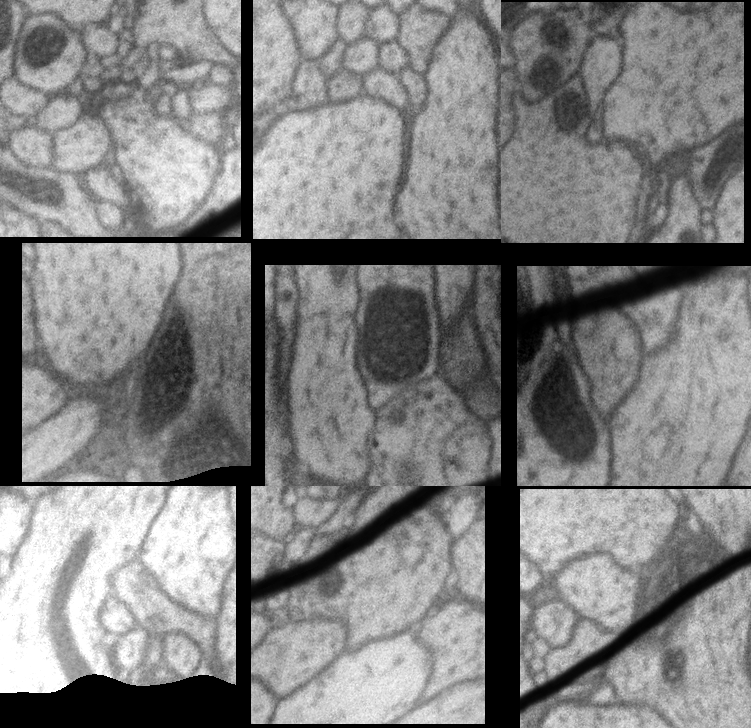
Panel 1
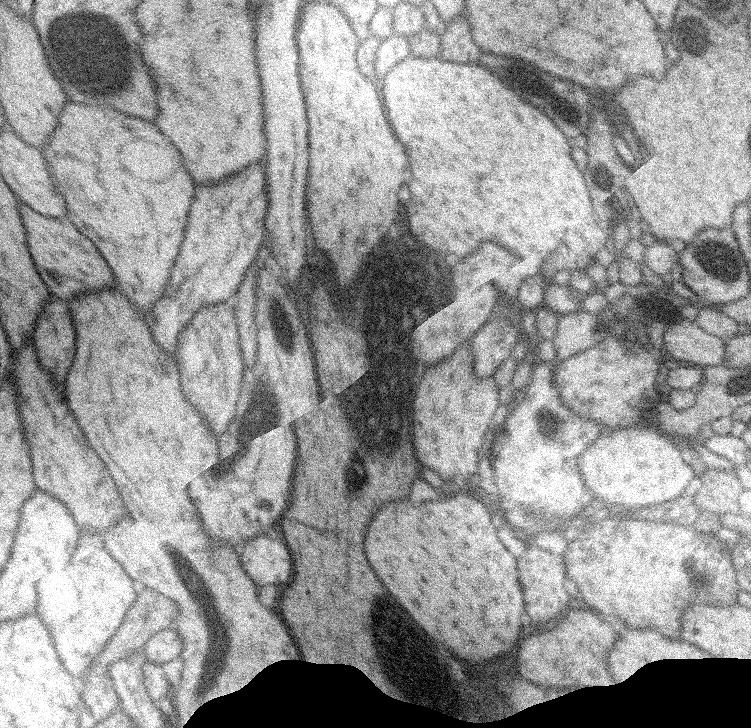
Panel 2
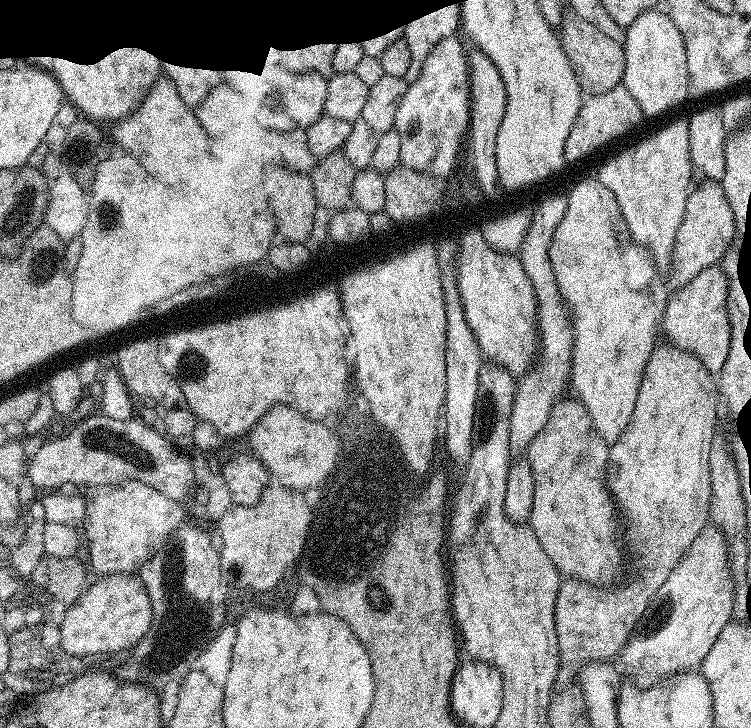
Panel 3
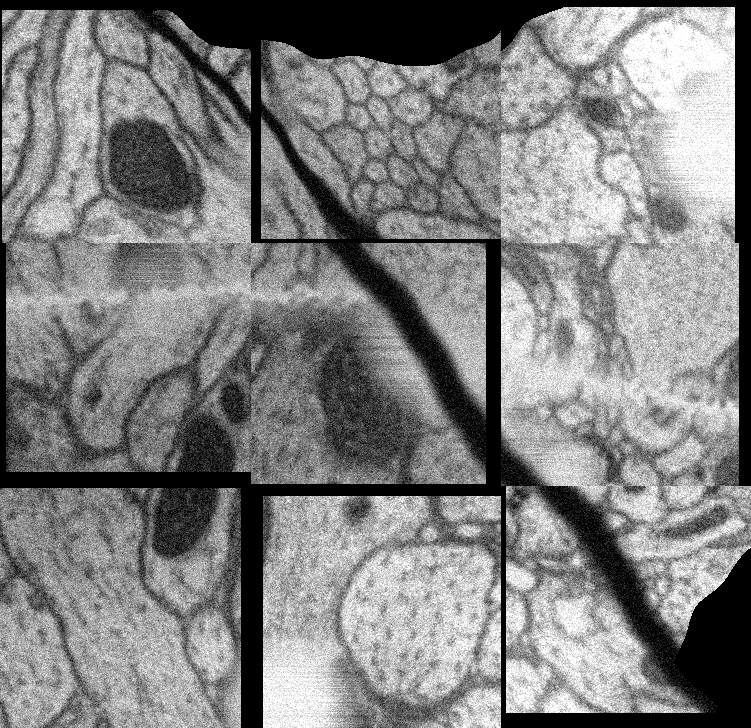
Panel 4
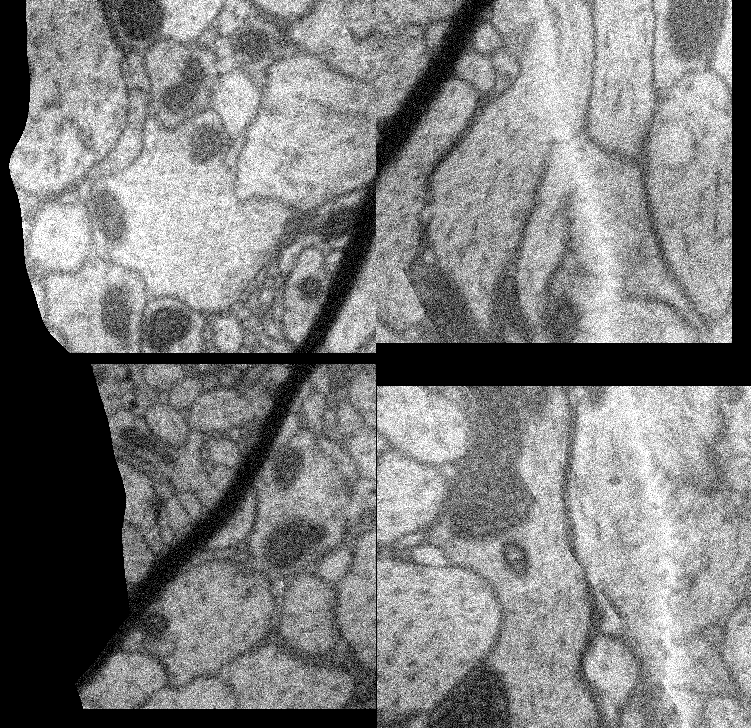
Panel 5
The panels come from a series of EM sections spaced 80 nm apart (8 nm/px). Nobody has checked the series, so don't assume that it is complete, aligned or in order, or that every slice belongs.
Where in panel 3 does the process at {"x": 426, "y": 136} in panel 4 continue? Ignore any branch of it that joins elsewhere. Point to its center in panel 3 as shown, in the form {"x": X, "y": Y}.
{"x": 292, "y": 197}

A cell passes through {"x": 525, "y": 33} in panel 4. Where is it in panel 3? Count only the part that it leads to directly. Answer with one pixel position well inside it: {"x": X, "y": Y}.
{"x": 166, "y": 136}

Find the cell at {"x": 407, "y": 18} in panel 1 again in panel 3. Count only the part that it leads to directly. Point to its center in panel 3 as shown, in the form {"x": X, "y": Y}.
{"x": 413, "y": 202}

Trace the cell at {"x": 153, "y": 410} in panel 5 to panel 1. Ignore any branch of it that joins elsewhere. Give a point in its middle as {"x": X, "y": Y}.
{"x": 33, "y": 146}

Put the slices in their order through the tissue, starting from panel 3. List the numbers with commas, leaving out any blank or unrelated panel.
3, 5, 2, 1, 4

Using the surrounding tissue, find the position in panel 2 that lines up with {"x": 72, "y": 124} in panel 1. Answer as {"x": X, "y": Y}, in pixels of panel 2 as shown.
{"x": 705, "y": 329}

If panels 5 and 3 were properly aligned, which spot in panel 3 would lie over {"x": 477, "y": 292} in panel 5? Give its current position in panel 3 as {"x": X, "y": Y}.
{"x": 416, "y": 425}

